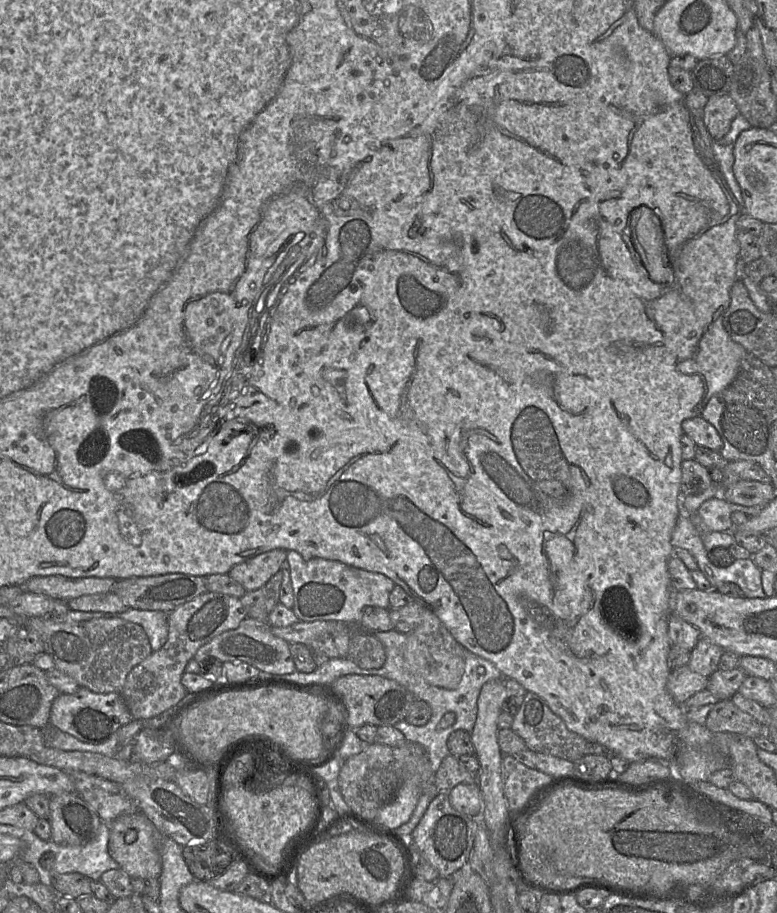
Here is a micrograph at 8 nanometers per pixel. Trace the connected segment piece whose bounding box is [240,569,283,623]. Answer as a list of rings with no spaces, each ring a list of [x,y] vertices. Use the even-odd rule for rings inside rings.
[[[280,569],[264,586],[257,590],[246,592],[240,598],[248,617],[262,623],[268,622],[270,613],[280,602],[282,579],[283,571]]]

